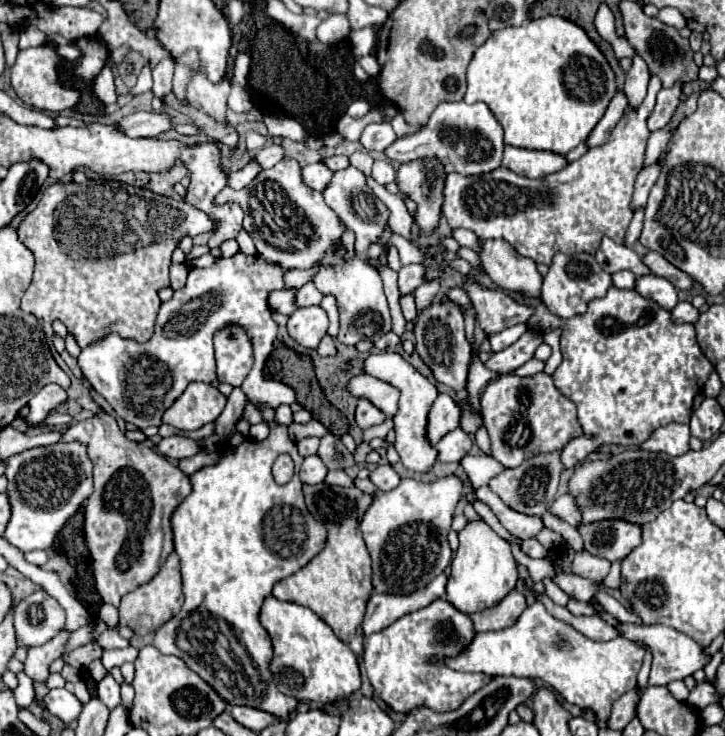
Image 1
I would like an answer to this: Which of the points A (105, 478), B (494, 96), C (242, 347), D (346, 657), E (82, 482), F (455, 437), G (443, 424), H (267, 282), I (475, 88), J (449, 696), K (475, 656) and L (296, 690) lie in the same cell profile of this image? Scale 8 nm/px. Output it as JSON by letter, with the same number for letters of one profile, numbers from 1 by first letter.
{"A":1,"B":2,"C":3,"D":4,"E":5,"F":6,"G":7,"H":8,"I":2,"J":9,"K":10,"L":4}

